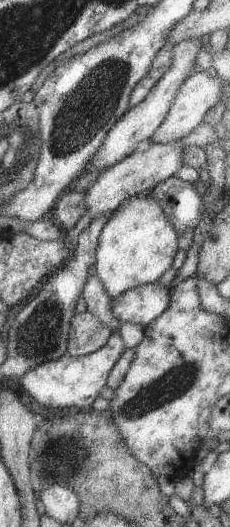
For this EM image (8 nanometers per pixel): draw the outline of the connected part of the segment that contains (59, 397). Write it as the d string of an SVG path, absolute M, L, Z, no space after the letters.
M115 328L105 345L94 352L79 357L70 356L65 352L56 360L49 360L27 369L17 380L23 391L27 391L31 399L35 399L43 407L57 407L60 410L67 407L77 410L90 409L91 403L106 385L107 376L124 349L119 329Z

